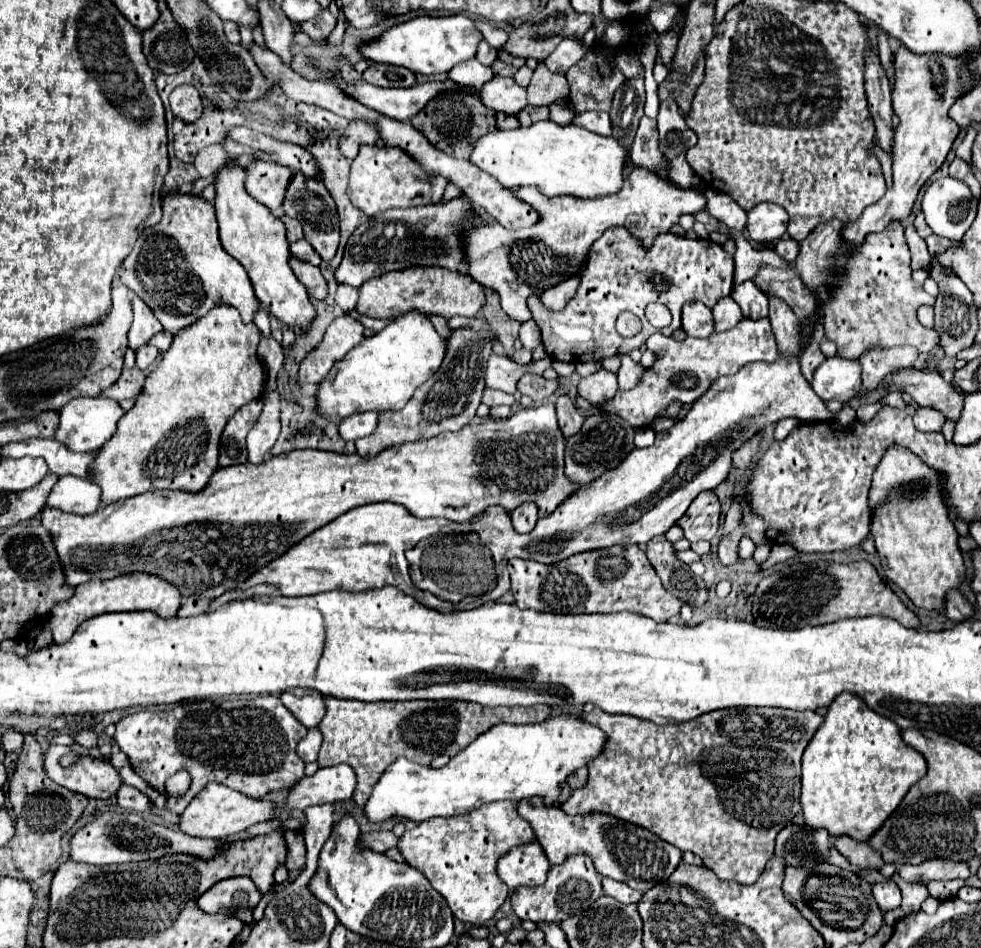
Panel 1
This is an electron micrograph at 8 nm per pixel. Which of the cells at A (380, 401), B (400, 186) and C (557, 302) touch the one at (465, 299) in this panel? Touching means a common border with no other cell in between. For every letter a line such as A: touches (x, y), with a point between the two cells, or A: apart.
A: touches (410, 310)
B: apart
C: apart

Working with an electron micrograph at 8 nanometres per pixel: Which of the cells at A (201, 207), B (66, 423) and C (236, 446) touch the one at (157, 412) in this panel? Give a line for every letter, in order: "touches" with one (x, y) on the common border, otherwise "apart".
A: touches (213, 307)
B: touches (113, 433)
C: touches (227, 423)

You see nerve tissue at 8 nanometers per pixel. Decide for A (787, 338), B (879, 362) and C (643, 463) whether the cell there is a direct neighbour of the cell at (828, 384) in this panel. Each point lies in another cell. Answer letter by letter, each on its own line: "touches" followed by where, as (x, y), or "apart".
A: apart
B: touches (861, 374)
C: touches (816, 394)

